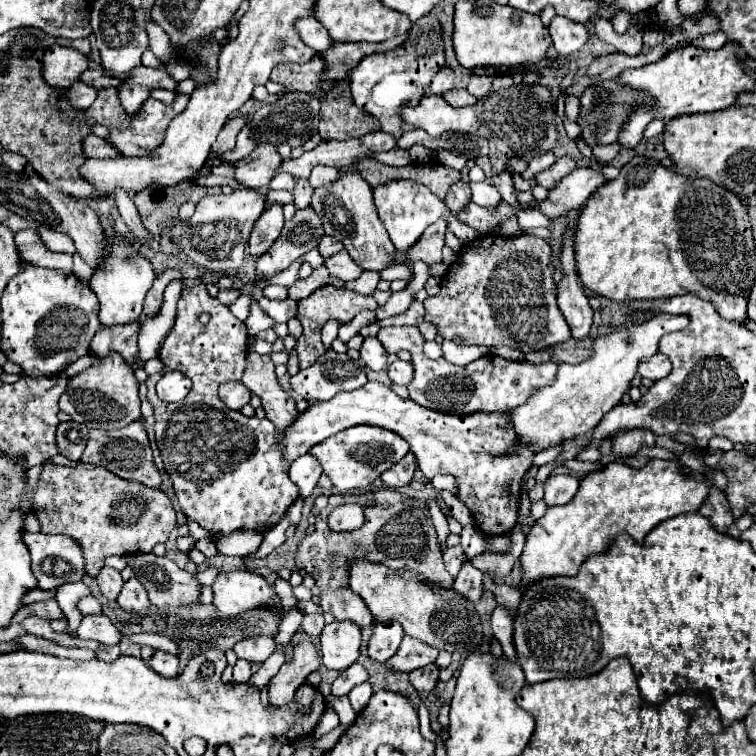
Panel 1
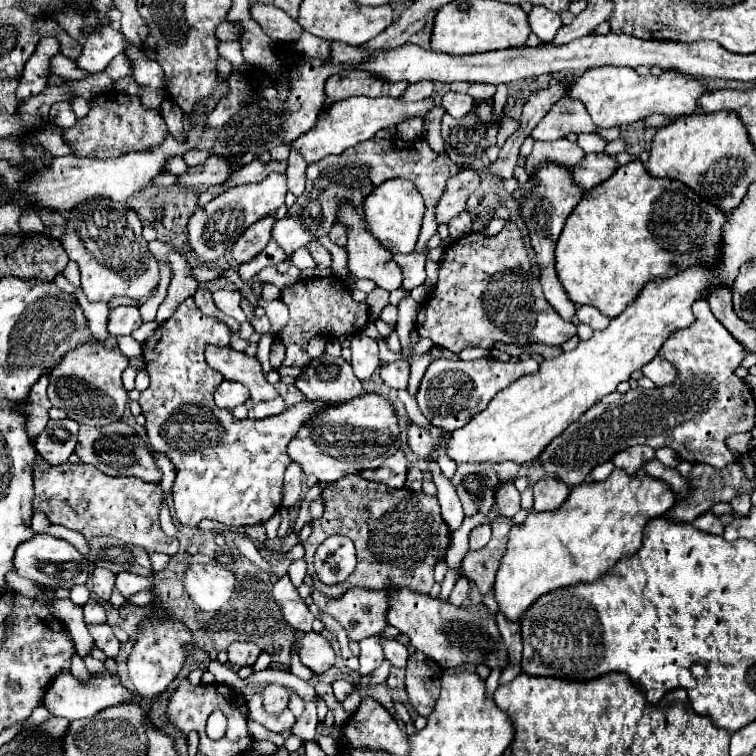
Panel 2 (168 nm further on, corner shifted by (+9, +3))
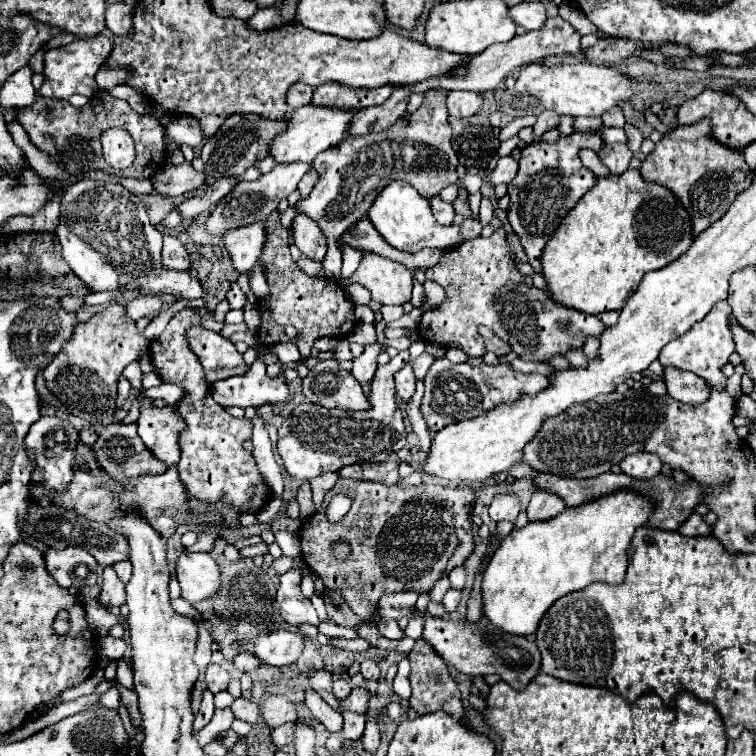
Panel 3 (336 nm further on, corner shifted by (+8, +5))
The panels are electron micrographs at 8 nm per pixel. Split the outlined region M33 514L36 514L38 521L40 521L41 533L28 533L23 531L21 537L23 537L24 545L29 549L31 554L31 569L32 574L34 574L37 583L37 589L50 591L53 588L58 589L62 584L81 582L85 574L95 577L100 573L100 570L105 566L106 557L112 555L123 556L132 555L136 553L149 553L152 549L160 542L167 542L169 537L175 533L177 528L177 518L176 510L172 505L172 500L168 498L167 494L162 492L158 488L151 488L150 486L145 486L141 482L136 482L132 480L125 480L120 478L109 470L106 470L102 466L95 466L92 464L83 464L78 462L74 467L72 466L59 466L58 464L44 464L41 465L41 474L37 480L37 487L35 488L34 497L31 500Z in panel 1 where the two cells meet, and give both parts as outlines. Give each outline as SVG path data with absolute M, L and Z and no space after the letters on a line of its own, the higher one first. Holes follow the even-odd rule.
M78 462L74 467L58 464L41 465L34 497L33 514L40 521L41 533L64 534L78 541L83 549L85 571L95 577L105 566L106 557L149 553L160 542L167 542L177 528L176 510L172 500L158 488L120 478L102 466Z
M23 531L24 545L31 554L31 569L37 583L37 589L50 591L62 584L81 582L86 574L83 549L78 541L64 534L28 533Z

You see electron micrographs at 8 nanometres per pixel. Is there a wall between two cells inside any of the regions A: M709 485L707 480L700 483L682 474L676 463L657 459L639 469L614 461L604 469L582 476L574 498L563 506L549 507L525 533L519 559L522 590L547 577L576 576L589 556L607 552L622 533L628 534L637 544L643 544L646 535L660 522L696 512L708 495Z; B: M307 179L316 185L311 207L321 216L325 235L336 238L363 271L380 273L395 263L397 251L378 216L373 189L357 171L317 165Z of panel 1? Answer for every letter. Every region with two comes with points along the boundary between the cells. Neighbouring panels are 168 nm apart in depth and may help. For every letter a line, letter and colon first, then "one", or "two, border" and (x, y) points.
A: one
B: two, border (342, 170), (340, 177), (334, 181), (318, 183), (316, 185)

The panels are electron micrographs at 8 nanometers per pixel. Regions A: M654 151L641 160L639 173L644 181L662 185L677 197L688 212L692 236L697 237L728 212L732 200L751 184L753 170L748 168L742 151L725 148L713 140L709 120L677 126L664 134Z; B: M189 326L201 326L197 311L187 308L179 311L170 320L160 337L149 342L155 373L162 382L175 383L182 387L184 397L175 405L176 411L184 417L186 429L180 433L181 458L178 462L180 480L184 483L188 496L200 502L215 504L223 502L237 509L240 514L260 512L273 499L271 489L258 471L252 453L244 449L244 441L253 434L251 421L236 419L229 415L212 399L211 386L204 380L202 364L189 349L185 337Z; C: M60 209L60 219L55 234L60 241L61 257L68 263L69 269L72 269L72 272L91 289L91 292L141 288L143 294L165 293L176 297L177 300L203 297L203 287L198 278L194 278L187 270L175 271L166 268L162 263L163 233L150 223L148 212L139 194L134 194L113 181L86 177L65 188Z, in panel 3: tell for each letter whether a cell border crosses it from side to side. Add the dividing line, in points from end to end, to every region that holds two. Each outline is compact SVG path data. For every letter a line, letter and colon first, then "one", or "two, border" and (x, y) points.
A: one
B: one
C: one

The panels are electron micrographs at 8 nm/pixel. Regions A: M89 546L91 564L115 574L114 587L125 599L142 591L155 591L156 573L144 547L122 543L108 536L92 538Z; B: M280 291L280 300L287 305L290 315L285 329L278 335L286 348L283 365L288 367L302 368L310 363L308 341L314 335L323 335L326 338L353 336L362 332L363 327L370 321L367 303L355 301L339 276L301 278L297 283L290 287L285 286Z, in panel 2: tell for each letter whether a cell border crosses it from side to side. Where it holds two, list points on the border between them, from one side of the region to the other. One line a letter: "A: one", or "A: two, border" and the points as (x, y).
A: two, border (116, 576), (120, 572), (126, 571), (140, 576), (153, 577)
B: one

